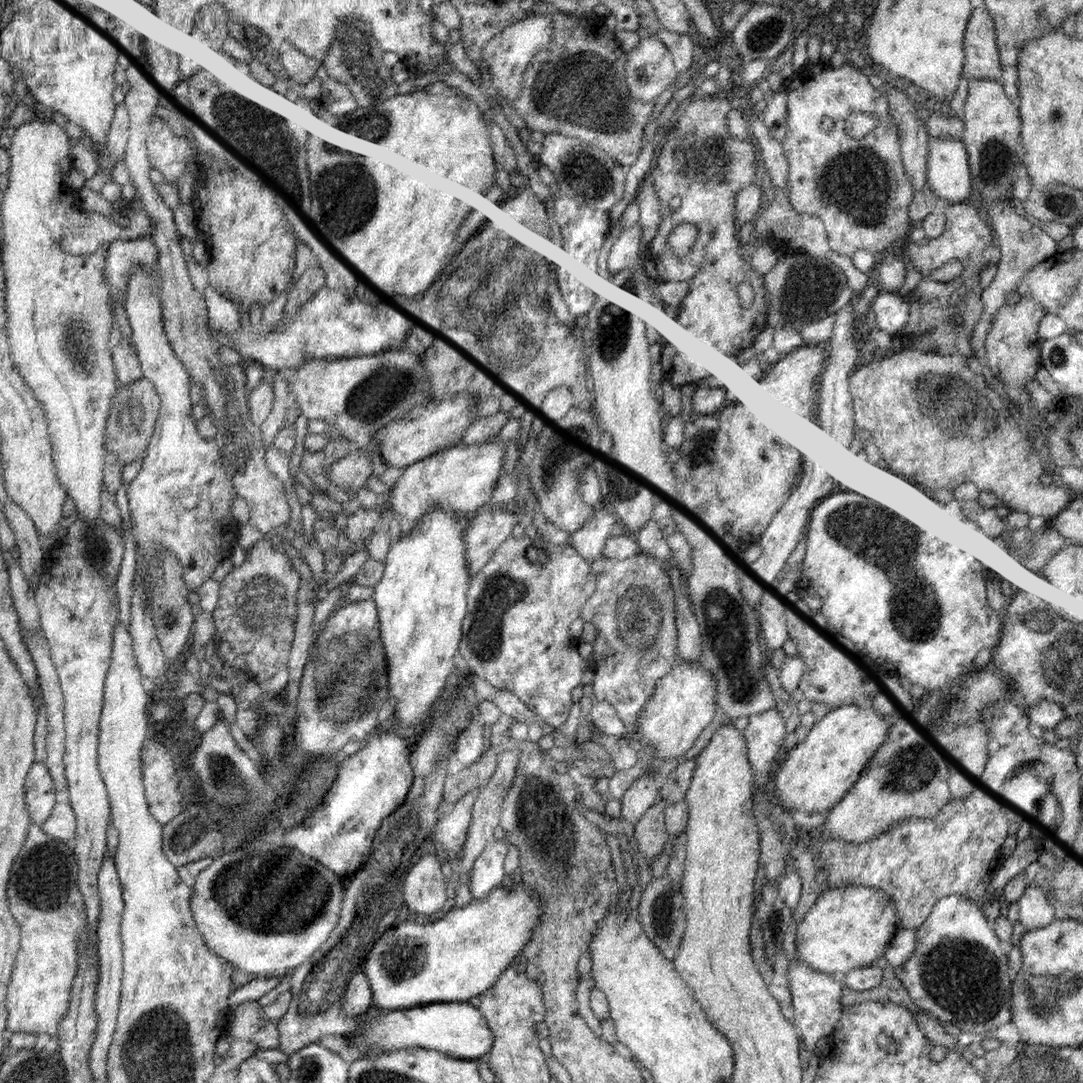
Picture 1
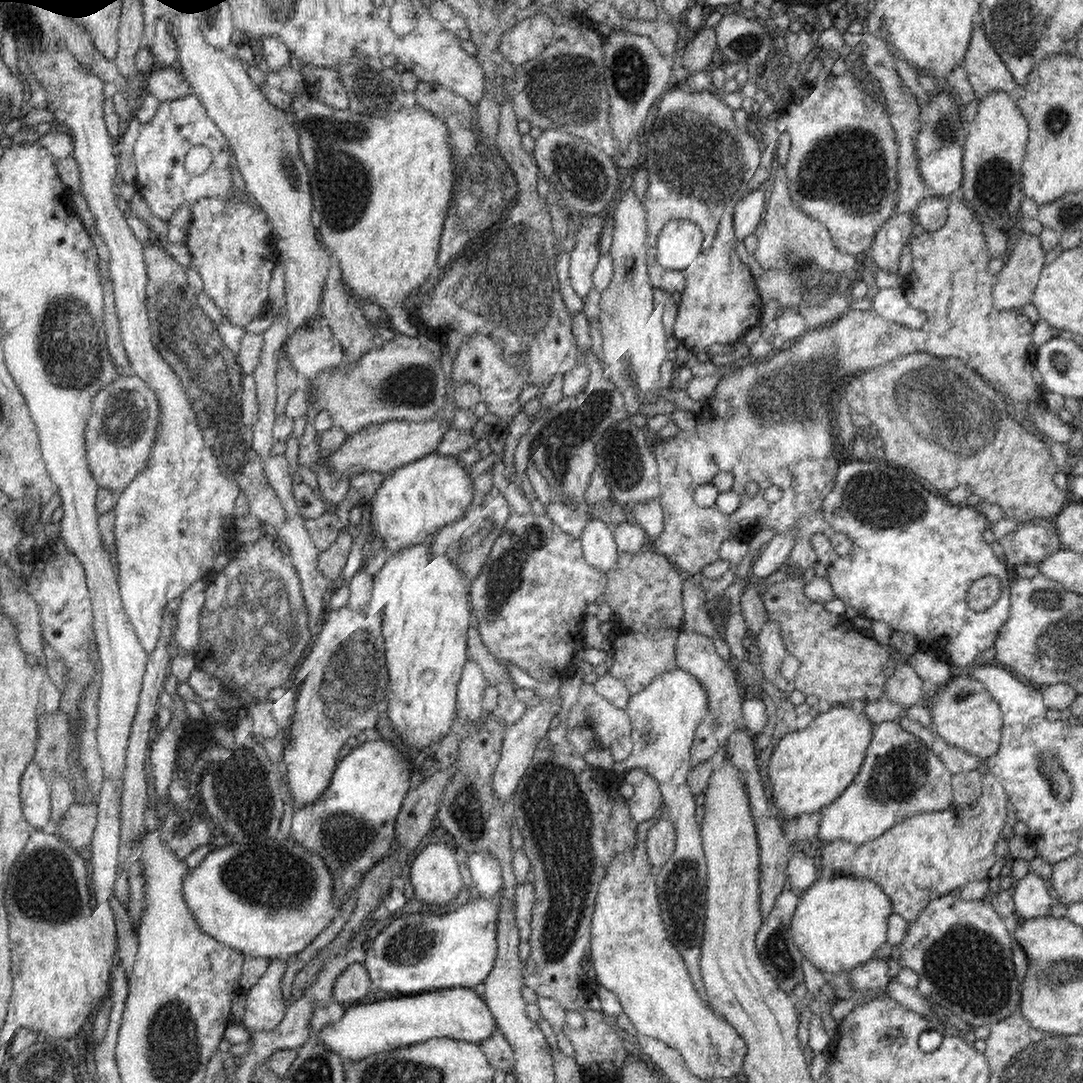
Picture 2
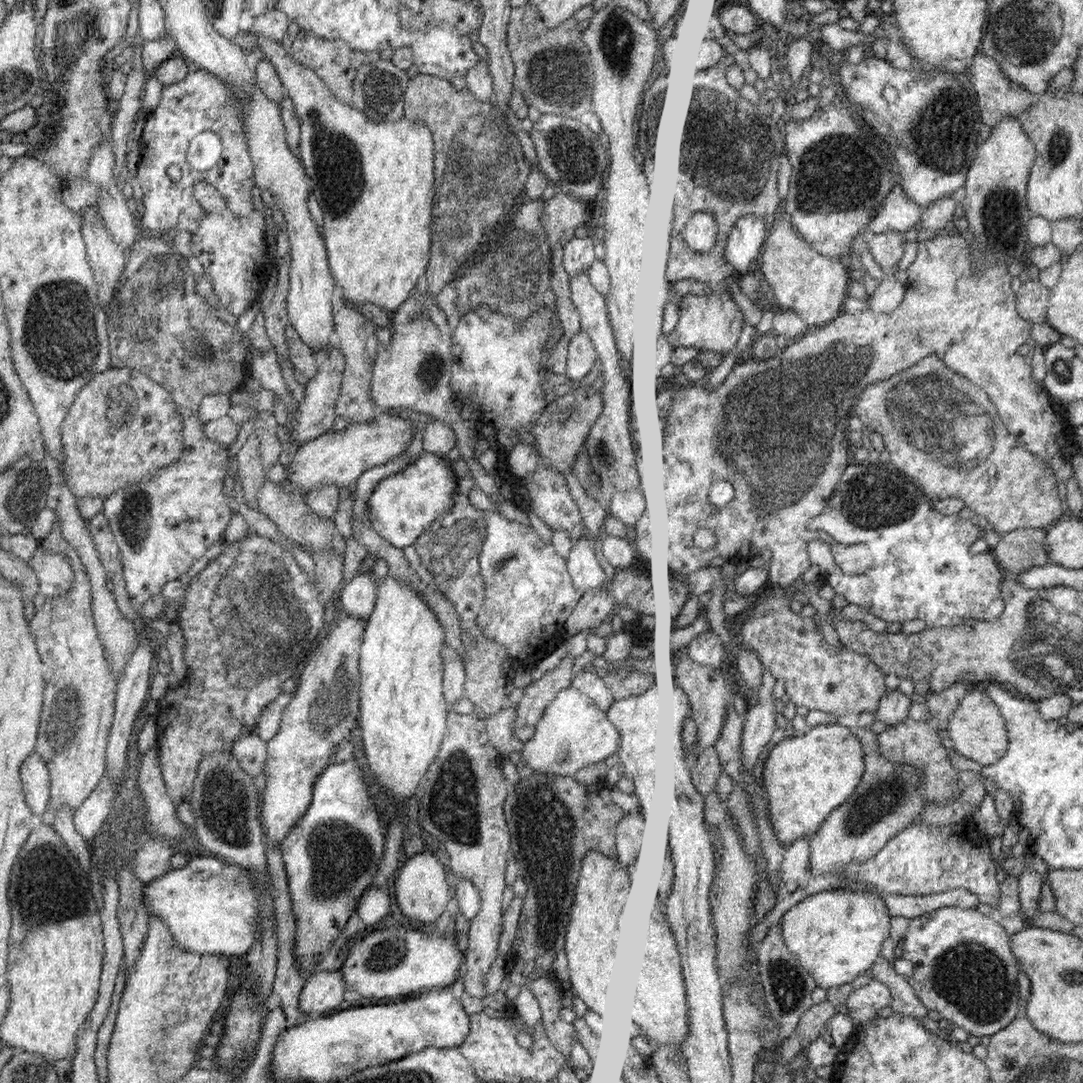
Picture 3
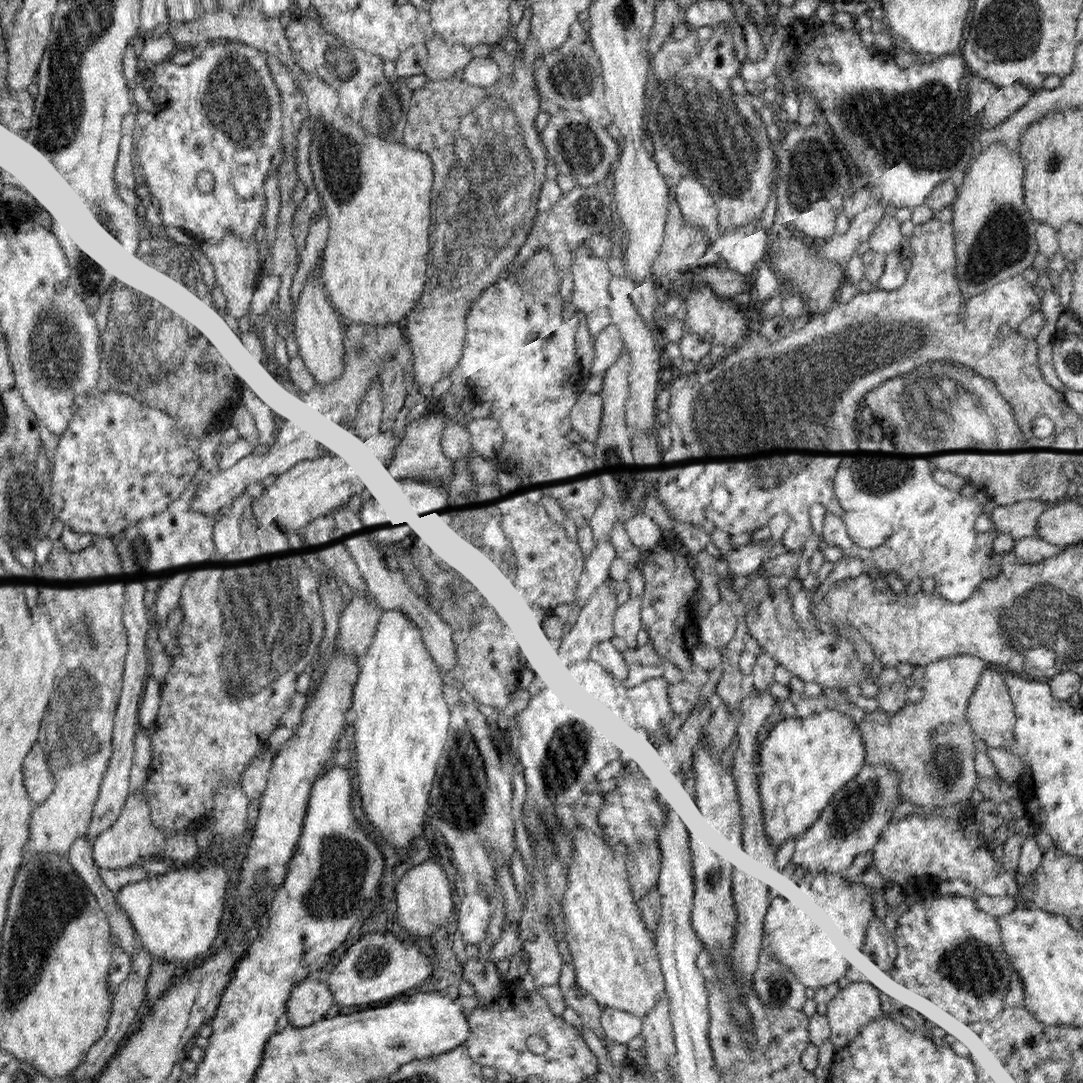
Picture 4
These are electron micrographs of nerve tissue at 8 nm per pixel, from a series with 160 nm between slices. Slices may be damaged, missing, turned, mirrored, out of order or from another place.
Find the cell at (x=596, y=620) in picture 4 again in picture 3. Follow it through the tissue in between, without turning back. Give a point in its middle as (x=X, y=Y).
(x=536, y=699)

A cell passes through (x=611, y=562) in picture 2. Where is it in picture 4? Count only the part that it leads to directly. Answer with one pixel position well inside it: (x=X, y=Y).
(x=599, y=562)

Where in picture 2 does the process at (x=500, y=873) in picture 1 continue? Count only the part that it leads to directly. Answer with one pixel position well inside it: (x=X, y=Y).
(x=486, y=870)

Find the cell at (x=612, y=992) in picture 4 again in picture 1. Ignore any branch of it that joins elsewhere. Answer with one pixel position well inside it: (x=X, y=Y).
(x=655, y=1015)

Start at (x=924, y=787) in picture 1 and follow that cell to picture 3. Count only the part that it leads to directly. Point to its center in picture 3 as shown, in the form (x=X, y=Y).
(x=890, y=797)

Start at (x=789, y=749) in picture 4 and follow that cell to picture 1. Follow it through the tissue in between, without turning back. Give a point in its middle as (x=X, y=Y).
(x=818, y=773)

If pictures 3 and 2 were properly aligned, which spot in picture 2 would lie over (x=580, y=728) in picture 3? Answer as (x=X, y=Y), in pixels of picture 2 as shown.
(x=595, y=719)

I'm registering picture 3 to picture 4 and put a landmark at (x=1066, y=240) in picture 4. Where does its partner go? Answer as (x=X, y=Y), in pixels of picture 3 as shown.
(x=1063, y=246)

